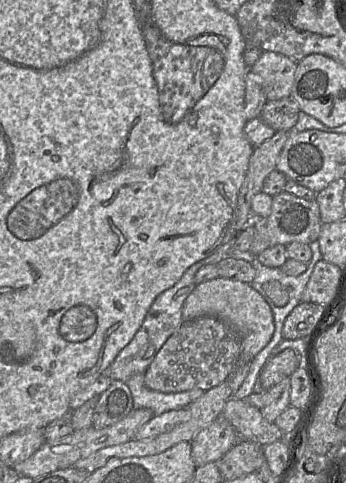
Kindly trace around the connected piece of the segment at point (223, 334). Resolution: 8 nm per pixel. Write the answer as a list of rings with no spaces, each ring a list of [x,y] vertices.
[[[203,316],[183,321],[167,339],[144,373],[145,385],[171,393],[199,388],[204,391],[227,381],[238,365],[241,339],[235,329],[220,319]]]

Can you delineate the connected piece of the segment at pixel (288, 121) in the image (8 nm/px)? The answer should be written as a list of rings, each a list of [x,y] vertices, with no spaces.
[[[292,96],[267,101],[260,118],[275,131],[295,131],[300,108]]]

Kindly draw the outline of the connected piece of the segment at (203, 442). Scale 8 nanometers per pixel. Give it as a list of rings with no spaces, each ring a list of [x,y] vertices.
[[[222,415],[202,429],[190,442],[197,467],[219,461],[240,439],[235,428]]]

